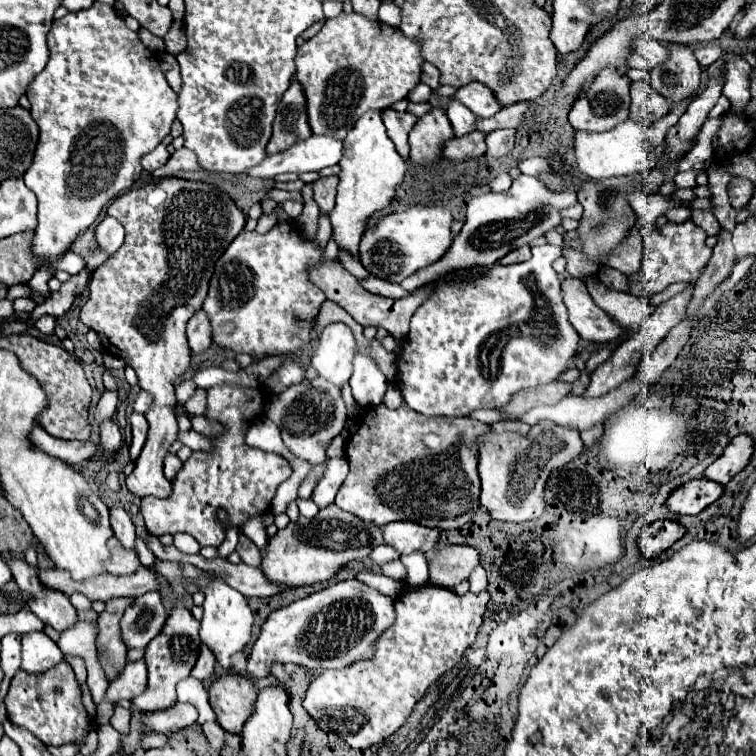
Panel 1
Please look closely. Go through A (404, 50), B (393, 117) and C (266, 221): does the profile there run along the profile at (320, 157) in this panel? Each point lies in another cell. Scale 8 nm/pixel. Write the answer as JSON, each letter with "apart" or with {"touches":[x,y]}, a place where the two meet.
{"A":{"touches":[327,136]},"B":"apart","C":"apart"}

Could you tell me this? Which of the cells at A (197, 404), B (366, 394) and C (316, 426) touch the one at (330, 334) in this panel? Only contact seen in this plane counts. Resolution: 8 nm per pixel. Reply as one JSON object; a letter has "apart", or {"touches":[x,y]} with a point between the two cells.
{"A":"apart","B":{"touches":[352,365]},"C":{"touches":[330,381]}}

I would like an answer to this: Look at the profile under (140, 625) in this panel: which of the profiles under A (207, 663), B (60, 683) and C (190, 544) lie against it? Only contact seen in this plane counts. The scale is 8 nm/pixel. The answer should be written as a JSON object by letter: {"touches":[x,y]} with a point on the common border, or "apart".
{"A":"apart","B":"apart","C":"apart"}

